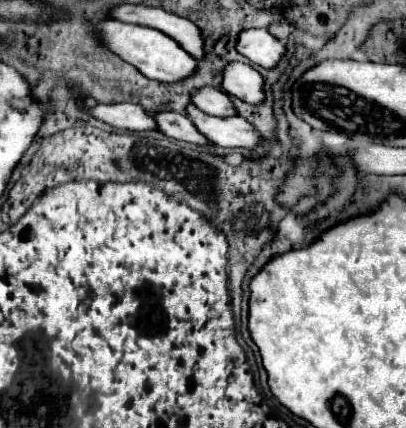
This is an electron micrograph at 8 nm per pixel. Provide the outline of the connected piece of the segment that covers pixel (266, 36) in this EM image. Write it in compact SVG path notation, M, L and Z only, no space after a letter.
M249 29L239 35L239 53L263 69L275 69L285 55L285 45L267 29Z

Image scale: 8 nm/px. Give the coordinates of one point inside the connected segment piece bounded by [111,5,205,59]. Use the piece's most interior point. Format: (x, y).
(190, 37)

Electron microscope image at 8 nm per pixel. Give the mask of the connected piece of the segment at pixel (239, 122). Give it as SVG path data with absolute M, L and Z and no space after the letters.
M193 103L187 107L187 117L191 117L195 127L219 147L255 149L257 145L263 143L263 137L259 135L259 131L243 117L227 117L227 119L211 117L199 111Z

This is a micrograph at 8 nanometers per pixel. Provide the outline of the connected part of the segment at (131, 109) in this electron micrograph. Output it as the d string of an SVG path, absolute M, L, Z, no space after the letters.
M95 103L95 109L85 111L89 111L99 121L109 123L111 127L123 131L159 131L157 121L141 105L135 103L113 103L113 105Z

